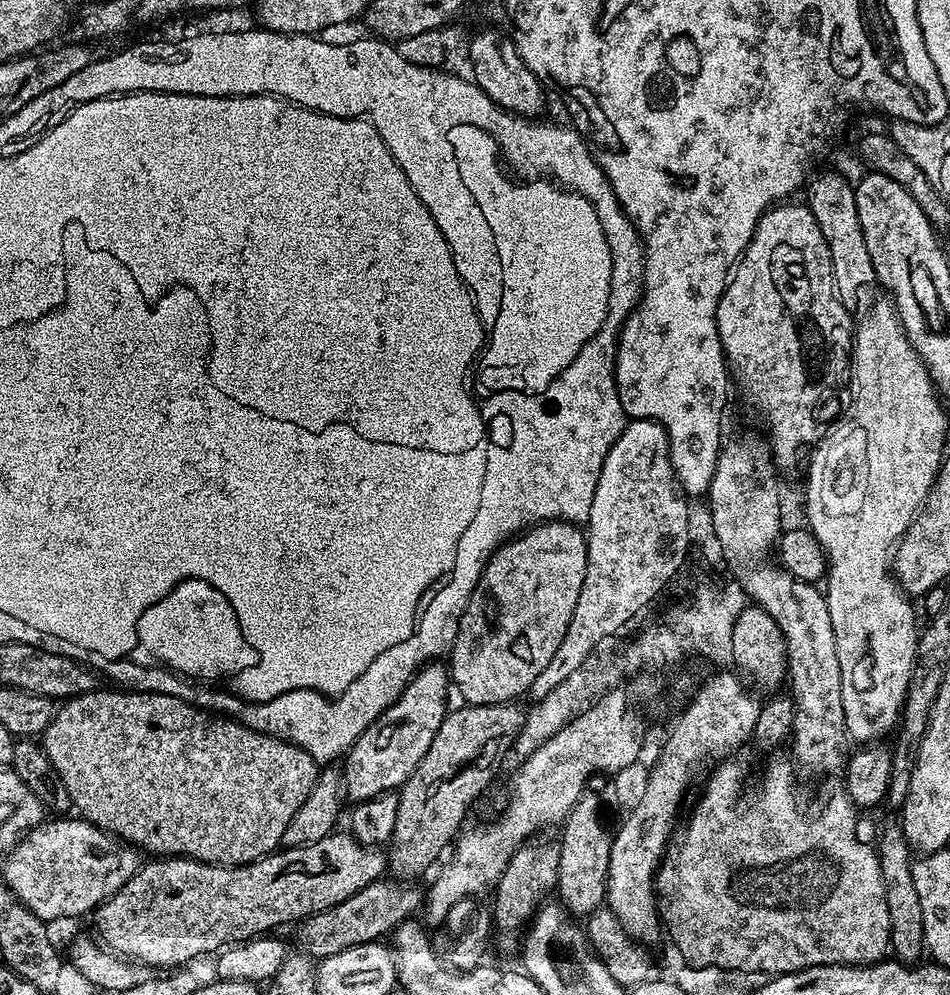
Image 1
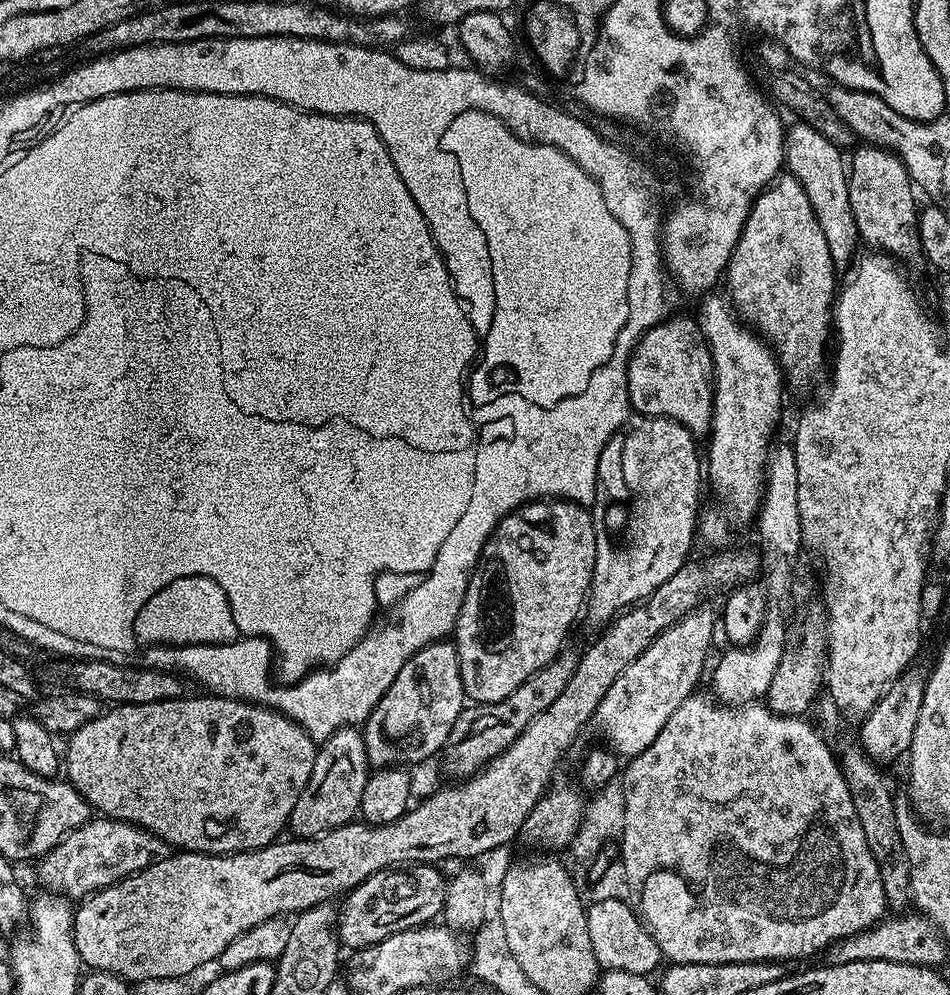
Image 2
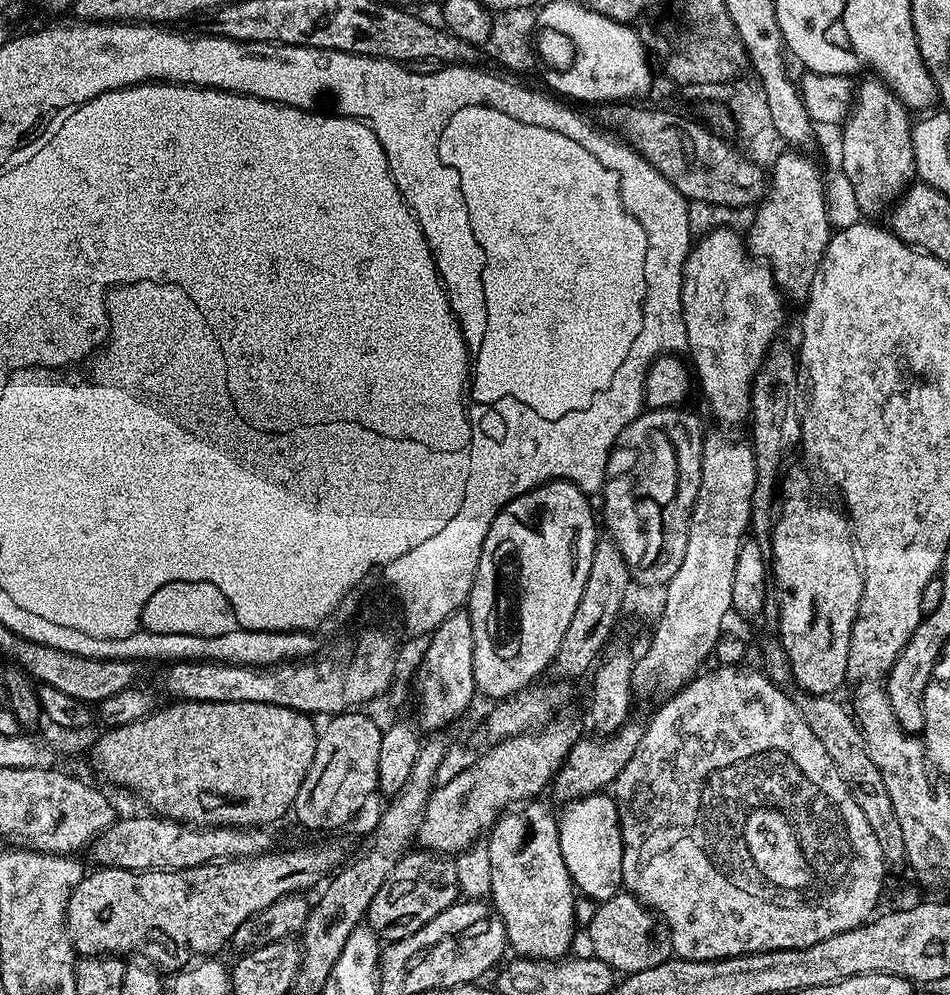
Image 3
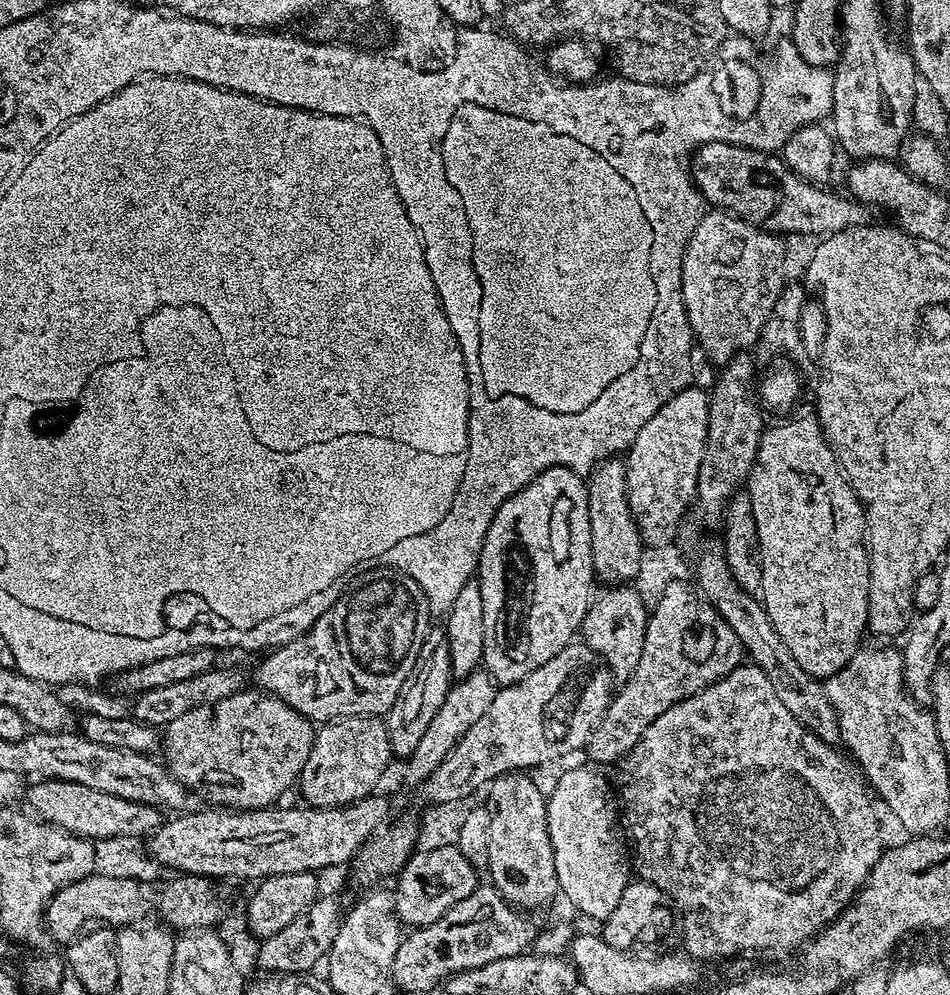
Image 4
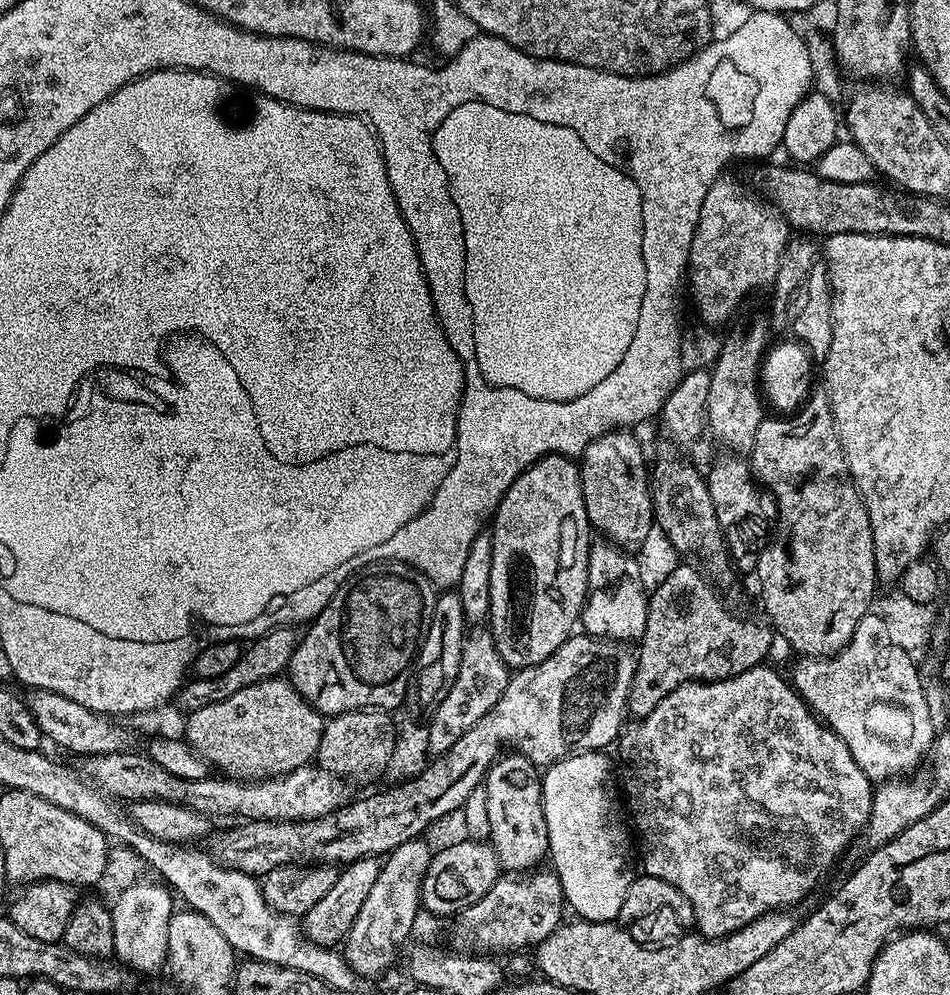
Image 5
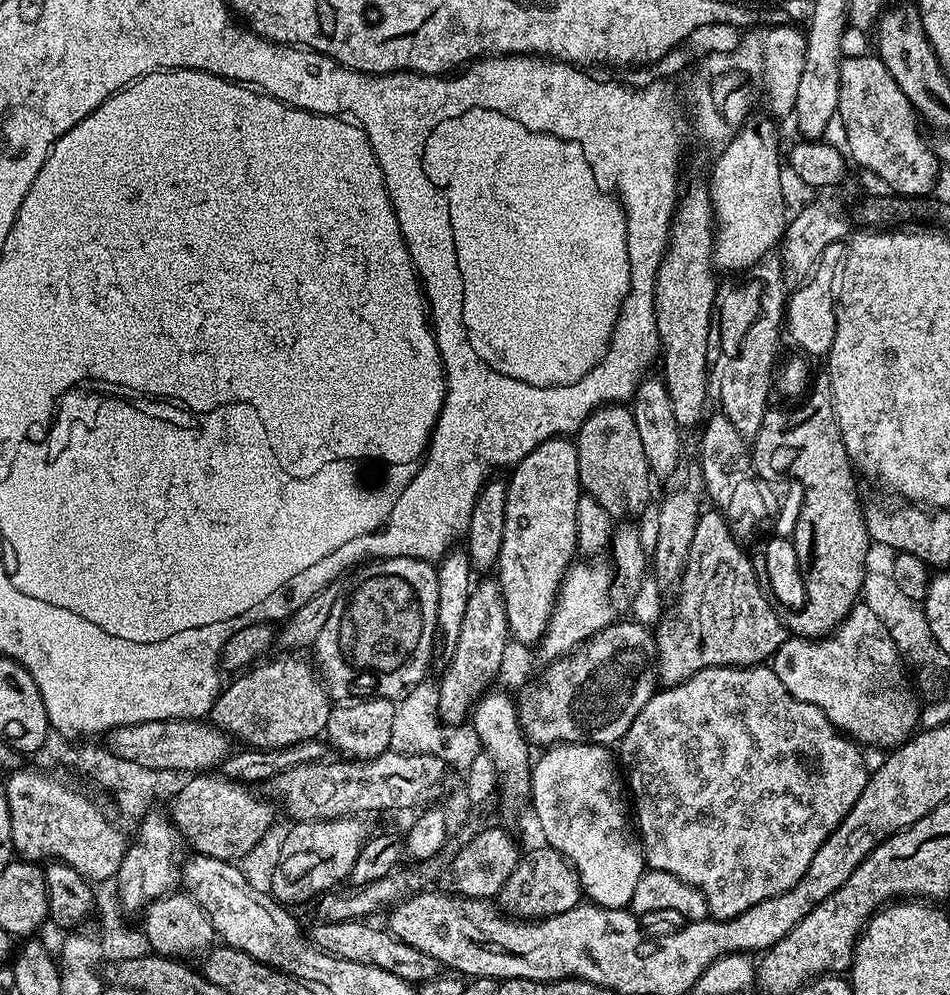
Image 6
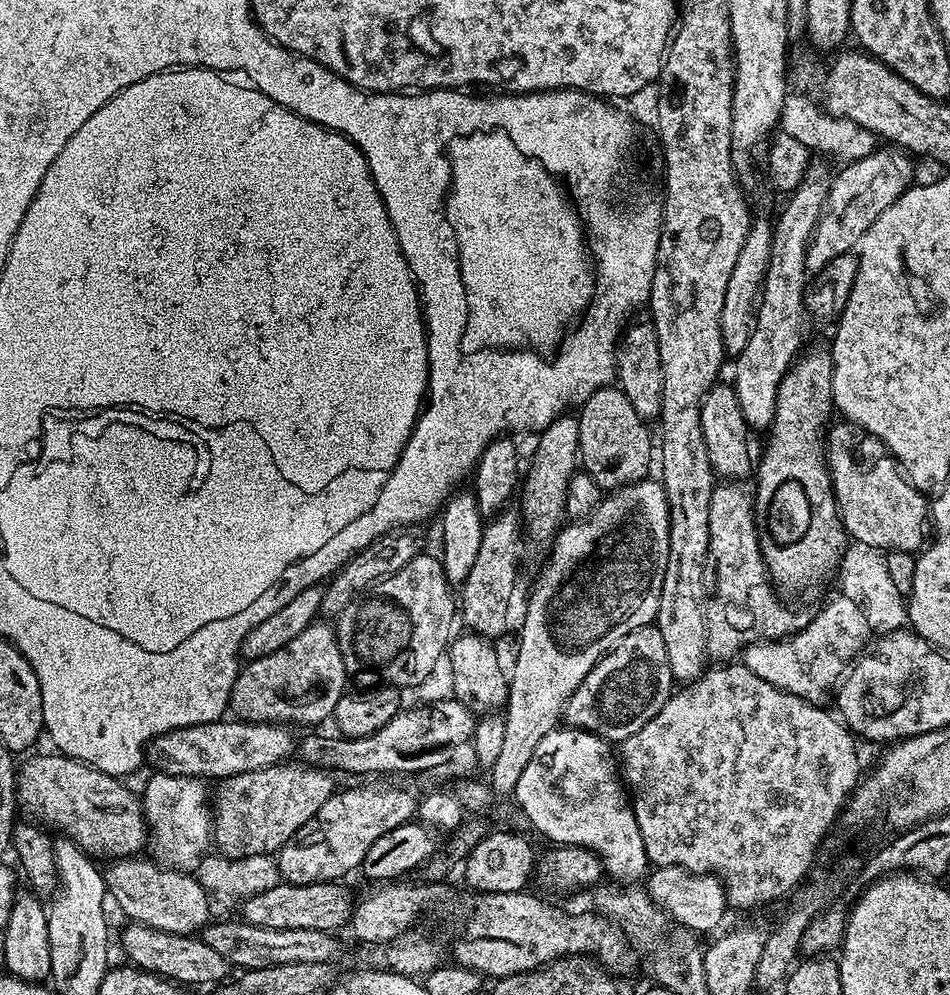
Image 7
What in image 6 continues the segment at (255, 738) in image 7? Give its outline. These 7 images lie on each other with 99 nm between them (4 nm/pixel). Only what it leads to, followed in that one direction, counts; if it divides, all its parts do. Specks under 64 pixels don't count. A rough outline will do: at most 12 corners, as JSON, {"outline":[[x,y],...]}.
{"outline":[[204,720],[118,727],[106,747],[152,769],[202,774],[231,755]]}

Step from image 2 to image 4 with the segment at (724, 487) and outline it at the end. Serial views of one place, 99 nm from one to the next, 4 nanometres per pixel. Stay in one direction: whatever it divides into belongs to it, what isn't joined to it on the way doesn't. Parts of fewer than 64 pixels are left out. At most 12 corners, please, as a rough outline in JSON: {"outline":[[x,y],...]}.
{"outline":[[705,211],[682,258],[692,339],[751,349],[786,283],[784,244]]}

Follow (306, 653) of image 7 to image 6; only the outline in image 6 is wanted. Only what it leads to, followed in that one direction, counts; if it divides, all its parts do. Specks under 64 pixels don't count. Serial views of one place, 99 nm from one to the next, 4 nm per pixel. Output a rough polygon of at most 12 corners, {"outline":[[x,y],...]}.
{"outline":[[265,659],[217,695],[211,723],[248,748],[327,729],[311,663]]}

